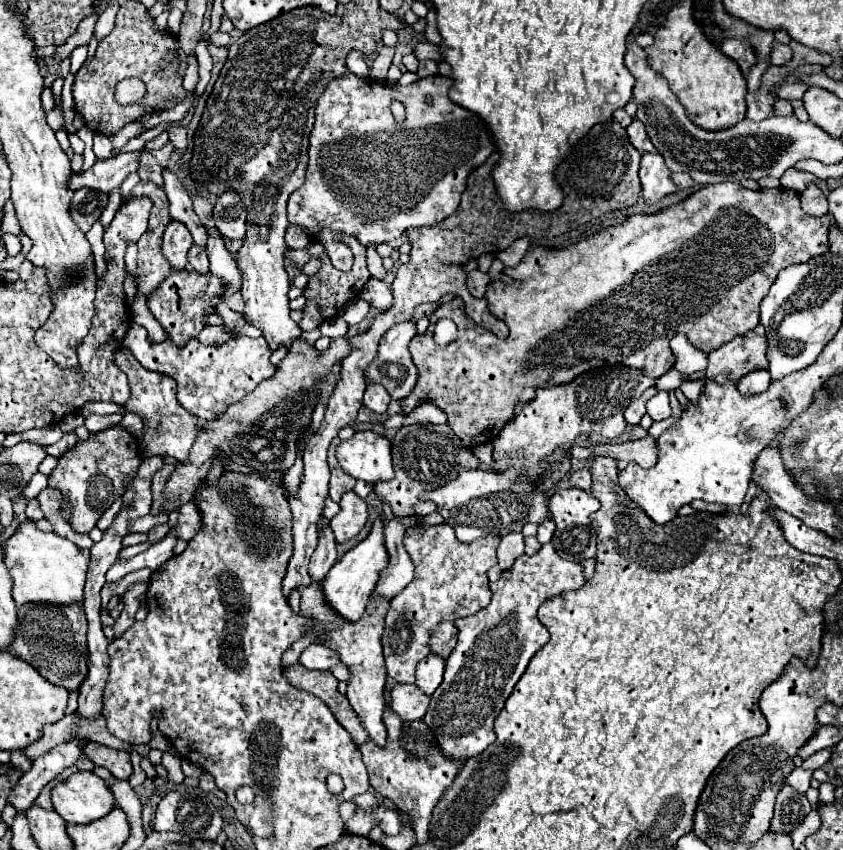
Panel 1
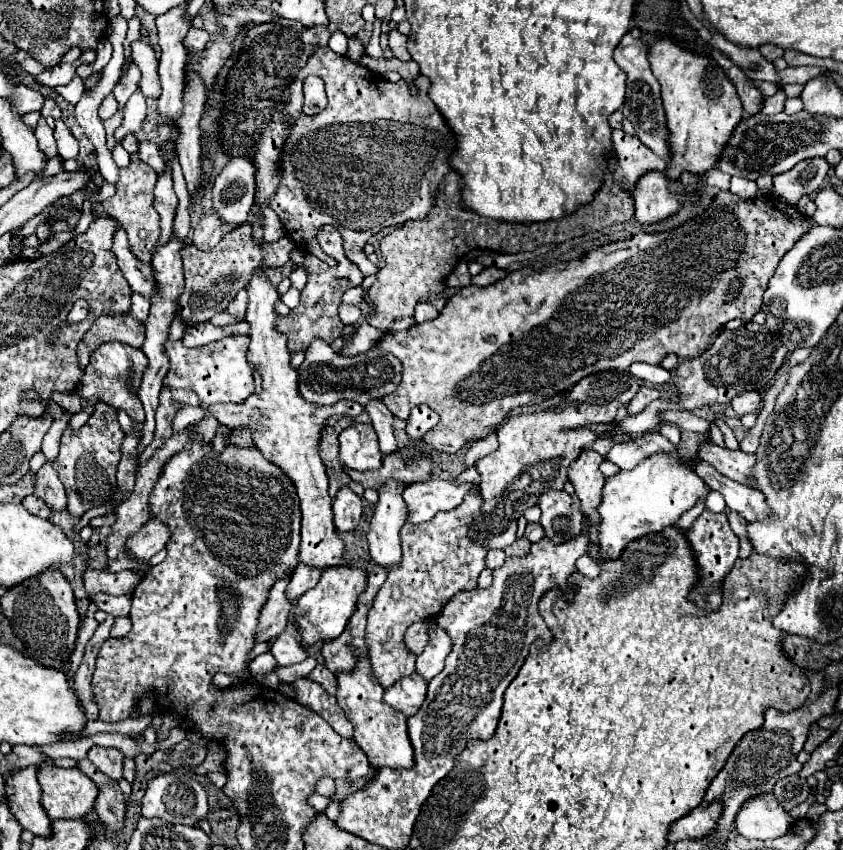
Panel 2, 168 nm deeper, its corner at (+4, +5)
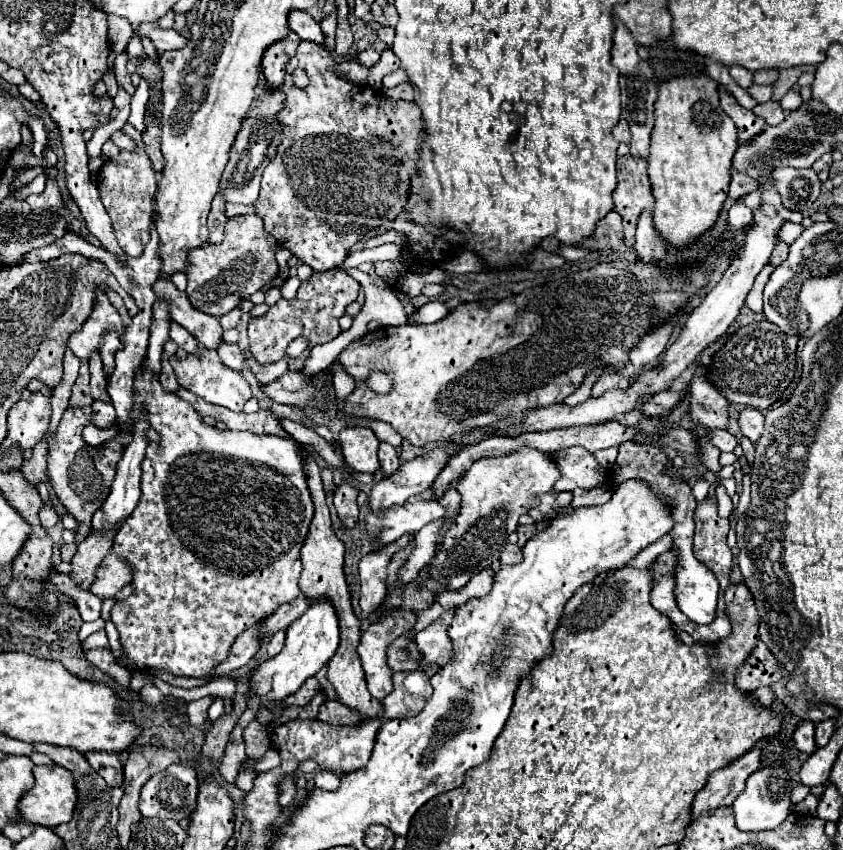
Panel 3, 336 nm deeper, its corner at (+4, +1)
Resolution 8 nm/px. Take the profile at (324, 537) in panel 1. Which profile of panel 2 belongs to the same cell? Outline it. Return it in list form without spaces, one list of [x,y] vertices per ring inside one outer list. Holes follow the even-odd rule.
[[[299,564],[287,584],[287,598],[291,602],[297,602],[299,596],[303,596],[307,590],[311,590],[319,582],[319,578],[321,578],[321,570],[307,568],[305,564]]]

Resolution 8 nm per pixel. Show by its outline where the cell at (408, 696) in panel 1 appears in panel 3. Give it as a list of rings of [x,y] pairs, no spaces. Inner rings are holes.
[[[395,672],[393,674],[393,692],[387,694],[383,698],[383,706],[385,706],[385,718],[411,718],[417,716],[421,712],[421,708],[427,702],[429,694],[409,694],[403,688],[403,678],[407,676],[407,672]]]

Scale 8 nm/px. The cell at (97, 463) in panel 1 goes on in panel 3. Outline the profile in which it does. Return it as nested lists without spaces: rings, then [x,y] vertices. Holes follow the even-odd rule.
[[[91,406],[85,408],[67,408],[63,412],[63,418],[59,422],[57,434],[49,438],[49,470],[47,476],[51,480],[51,486],[63,506],[67,508],[69,514],[73,514],[79,520],[77,528],[77,538],[83,540],[89,536],[91,530],[91,516],[97,508],[103,506],[103,500],[109,496],[113,478],[115,478],[115,466],[123,454],[123,444],[117,442],[115,438],[103,442],[101,446],[89,446],[83,440],[83,428],[91,422]]]

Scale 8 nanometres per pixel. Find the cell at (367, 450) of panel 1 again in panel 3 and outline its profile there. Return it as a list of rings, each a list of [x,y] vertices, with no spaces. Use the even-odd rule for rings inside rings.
[[[365,426],[343,428],[339,434],[339,446],[341,446],[345,462],[355,472],[377,472],[379,470],[379,460],[377,460],[379,440],[371,428],[365,428]]]

